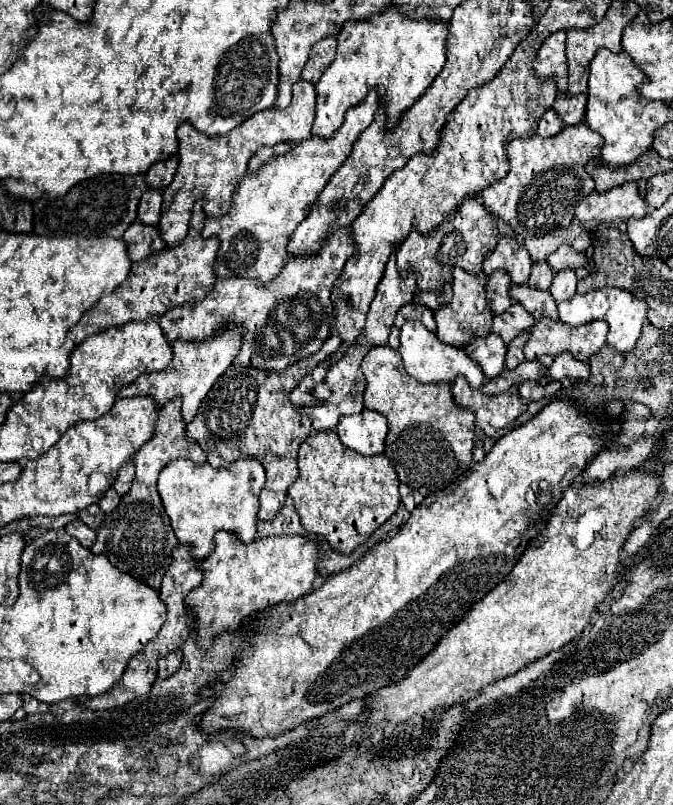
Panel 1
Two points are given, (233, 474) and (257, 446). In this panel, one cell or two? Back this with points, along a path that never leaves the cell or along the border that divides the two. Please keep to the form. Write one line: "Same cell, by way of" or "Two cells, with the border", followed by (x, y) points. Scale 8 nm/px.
Two cells, with the border (206, 461), (215, 468), (224, 468), (244, 455), (257, 458), (263, 464), (266, 472), (265, 487), (259, 496), (260, 504)

